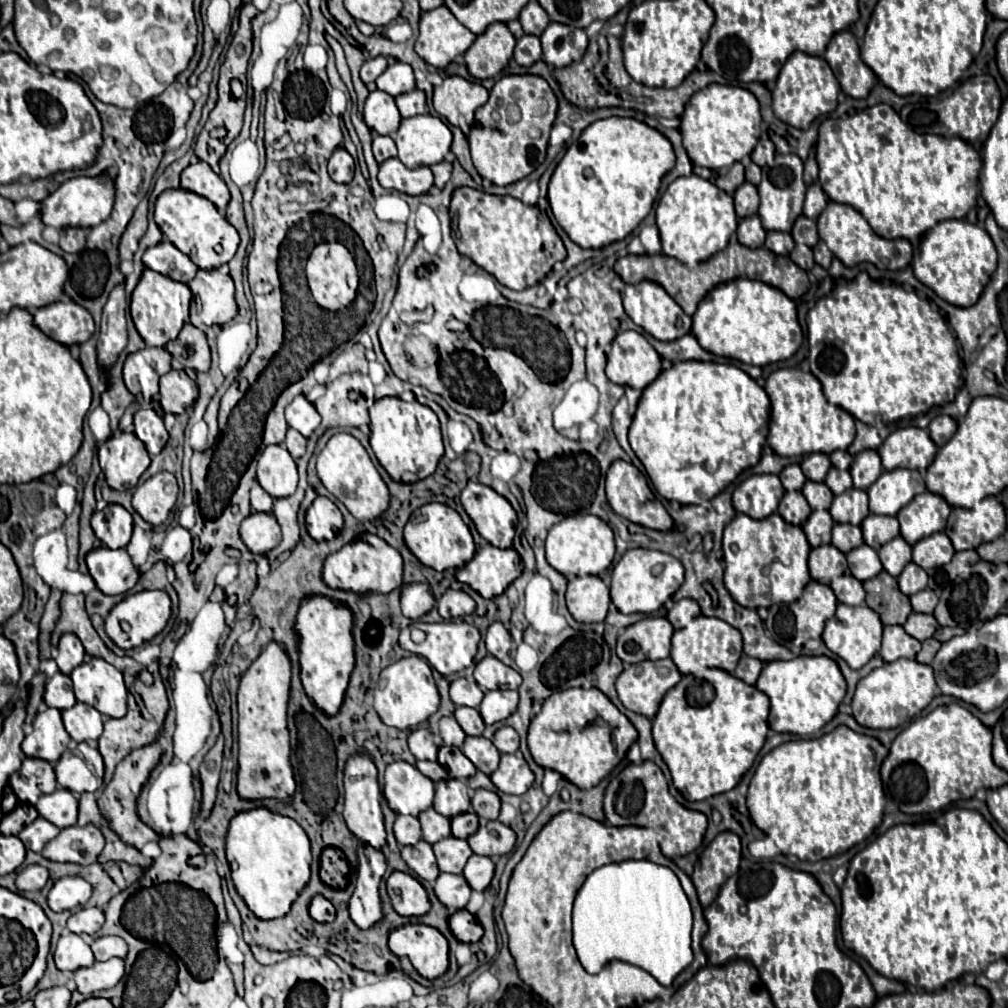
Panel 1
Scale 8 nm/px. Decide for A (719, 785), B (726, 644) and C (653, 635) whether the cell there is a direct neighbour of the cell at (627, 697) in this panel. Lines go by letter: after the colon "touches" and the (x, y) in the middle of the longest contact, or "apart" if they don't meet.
A: touches (664, 695)
B: touches (675, 665)
C: touches (658, 659)

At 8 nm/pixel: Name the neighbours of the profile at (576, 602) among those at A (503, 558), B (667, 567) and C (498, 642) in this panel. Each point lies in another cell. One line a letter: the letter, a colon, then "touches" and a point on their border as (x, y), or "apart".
A: apart
B: touches (609, 593)
C: apart

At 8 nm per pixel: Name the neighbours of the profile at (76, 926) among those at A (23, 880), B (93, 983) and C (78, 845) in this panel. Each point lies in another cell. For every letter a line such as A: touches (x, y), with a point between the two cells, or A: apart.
A: apart
B: apart
C: apart

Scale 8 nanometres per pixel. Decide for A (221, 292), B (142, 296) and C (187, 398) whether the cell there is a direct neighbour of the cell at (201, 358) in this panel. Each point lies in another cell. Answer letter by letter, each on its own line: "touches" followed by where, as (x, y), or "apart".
A: touches (193, 325)
B: touches (177, 335)
C: touches (187, 374)

